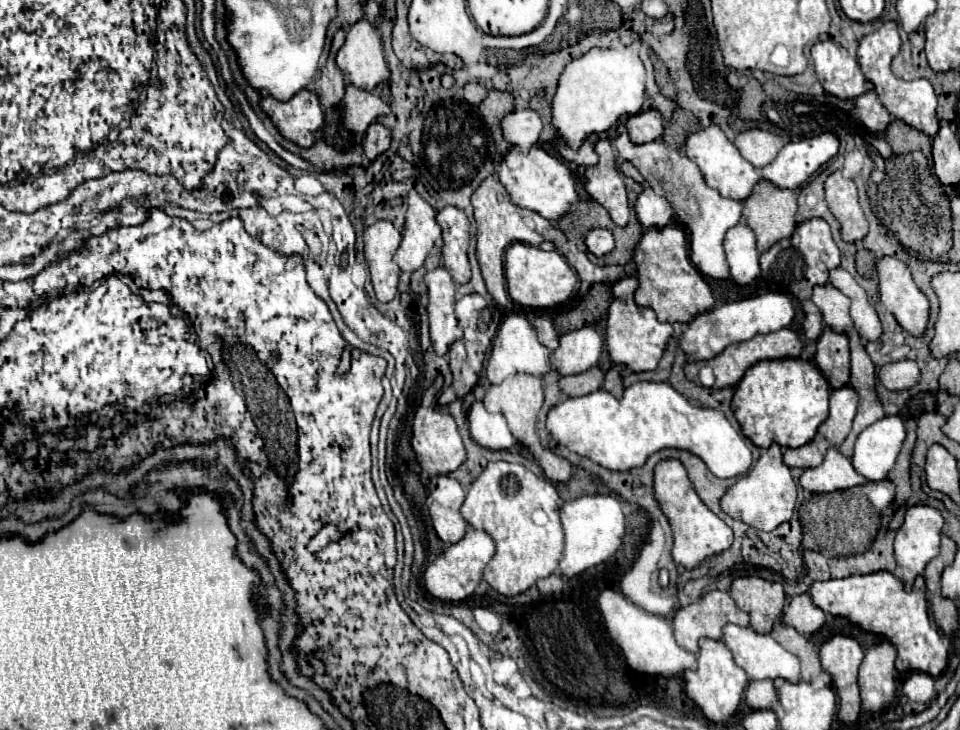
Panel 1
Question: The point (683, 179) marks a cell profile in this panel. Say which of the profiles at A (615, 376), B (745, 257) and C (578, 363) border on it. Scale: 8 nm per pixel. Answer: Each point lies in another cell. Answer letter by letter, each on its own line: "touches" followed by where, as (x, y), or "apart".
A: apart
B: touches (723, 247)
C: apart

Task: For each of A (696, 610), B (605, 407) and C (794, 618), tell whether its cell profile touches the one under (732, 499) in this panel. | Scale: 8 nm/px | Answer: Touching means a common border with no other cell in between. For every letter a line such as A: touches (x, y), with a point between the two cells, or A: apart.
A: apart
B: touches (747, 471)
C: apart

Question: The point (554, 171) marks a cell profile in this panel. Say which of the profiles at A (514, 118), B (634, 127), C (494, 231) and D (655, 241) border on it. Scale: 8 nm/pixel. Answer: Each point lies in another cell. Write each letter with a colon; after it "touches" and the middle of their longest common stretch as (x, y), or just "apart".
A: touches (520, 150)
B: apart
C: touches (521, 206)
D: apart

